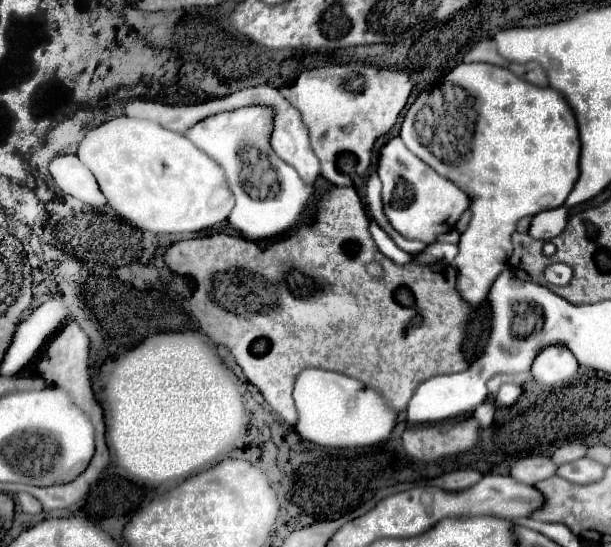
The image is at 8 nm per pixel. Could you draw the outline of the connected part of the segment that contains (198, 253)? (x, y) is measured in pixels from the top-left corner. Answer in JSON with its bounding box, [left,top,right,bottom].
[166,187,472,425]

